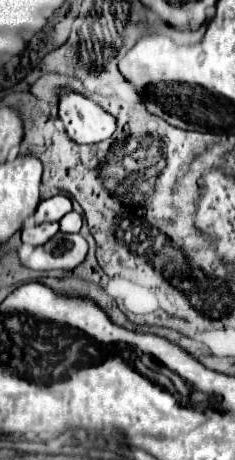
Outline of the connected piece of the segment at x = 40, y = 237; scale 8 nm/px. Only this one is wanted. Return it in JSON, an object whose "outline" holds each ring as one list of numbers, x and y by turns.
{"outline":[[57,222,25,226,25,228,21,230,21,240,23,240,25,244,31,244,31,246,45,244,45,240,49,240,57,230,59,230,59,224,57,224]]}

